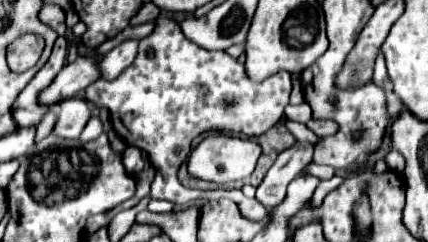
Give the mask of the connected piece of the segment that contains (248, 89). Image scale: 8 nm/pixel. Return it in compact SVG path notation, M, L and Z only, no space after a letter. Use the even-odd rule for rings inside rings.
M160 16L156 20L156 30L140 40L140 50L134 64L116 80L98 80L90 84L84 94L88 102L110 110L112 126L128 146L148 152L156 170L150 198L168 200L176 206L184 206L198 198L230 198L236 202L244 218L260 222L270 214L266 206L258 200L246 198L242 190L200 192L184 188L178 182L177 173L191 151L192 140L204 132L244 134L248 138L258 138L268 128L276 126L290 98L288 72L278 72L264 82L252 82L244 72L244 64L236 58L226 52L210 52L200 48L180 32L176 20ZM148 48L152 48L152 56L146 54Z

